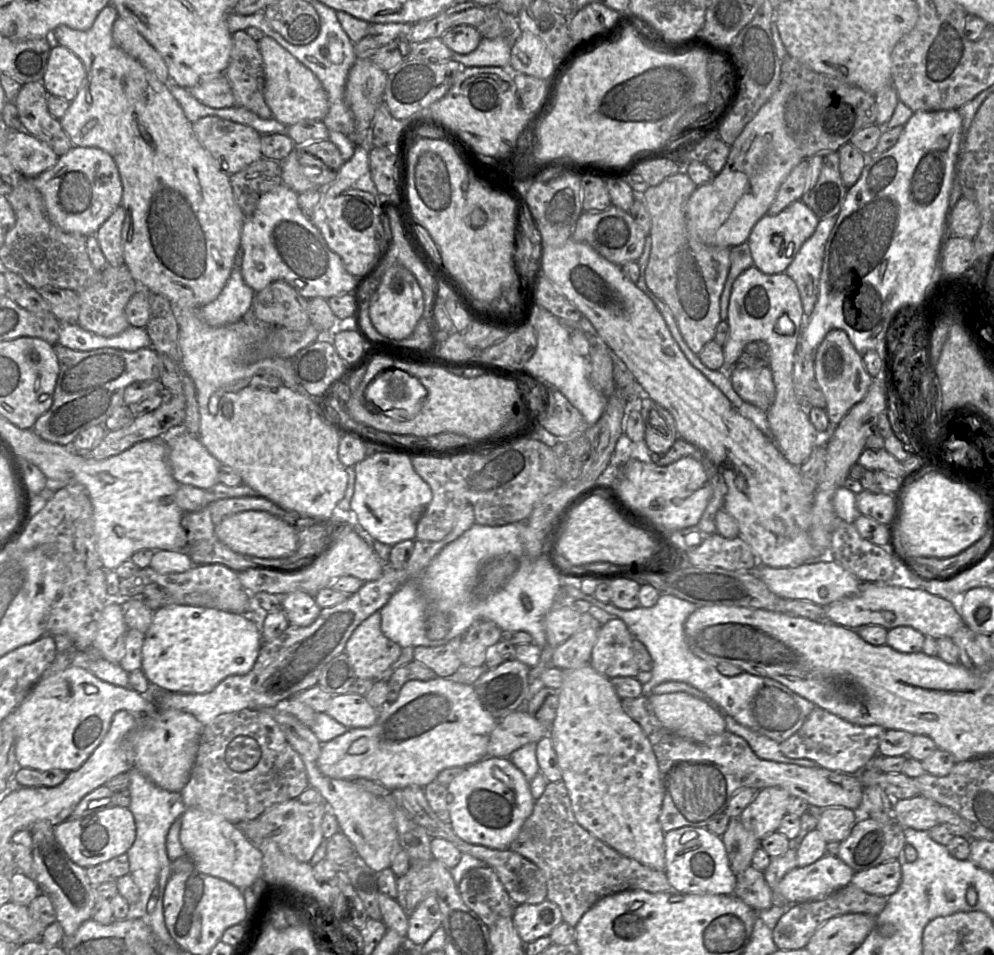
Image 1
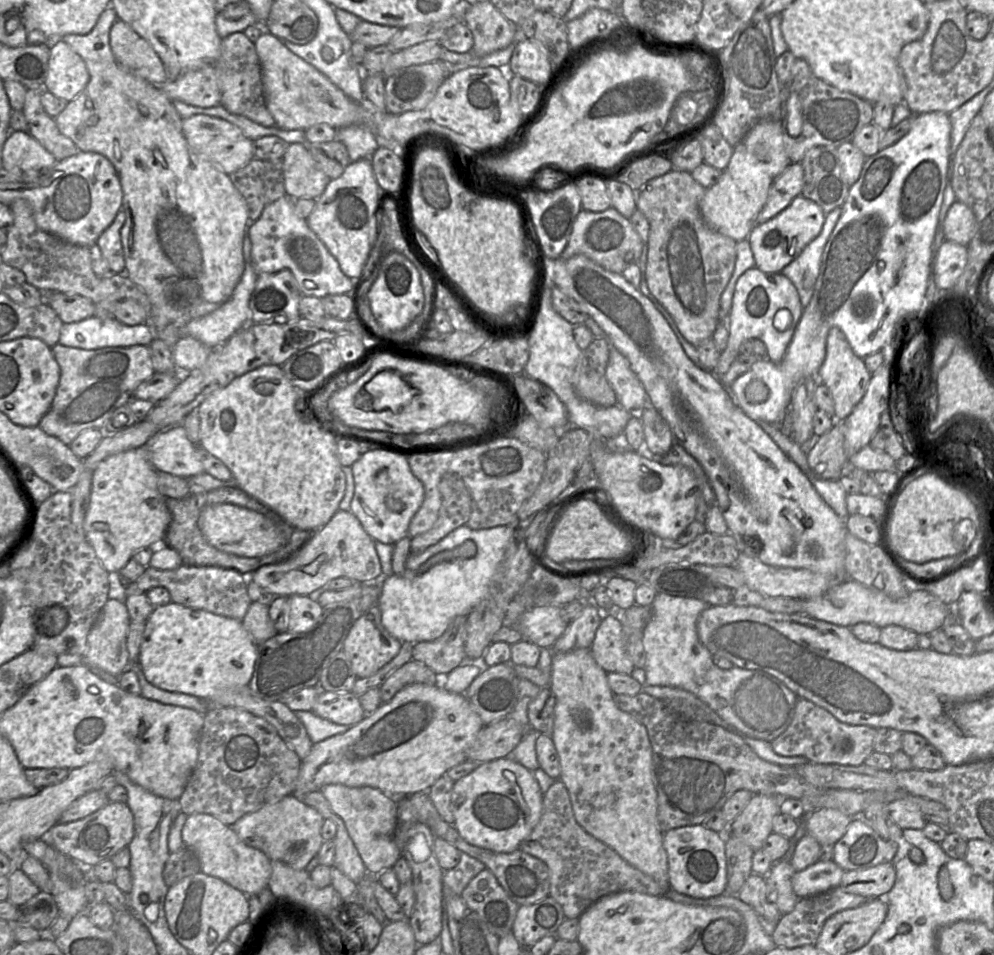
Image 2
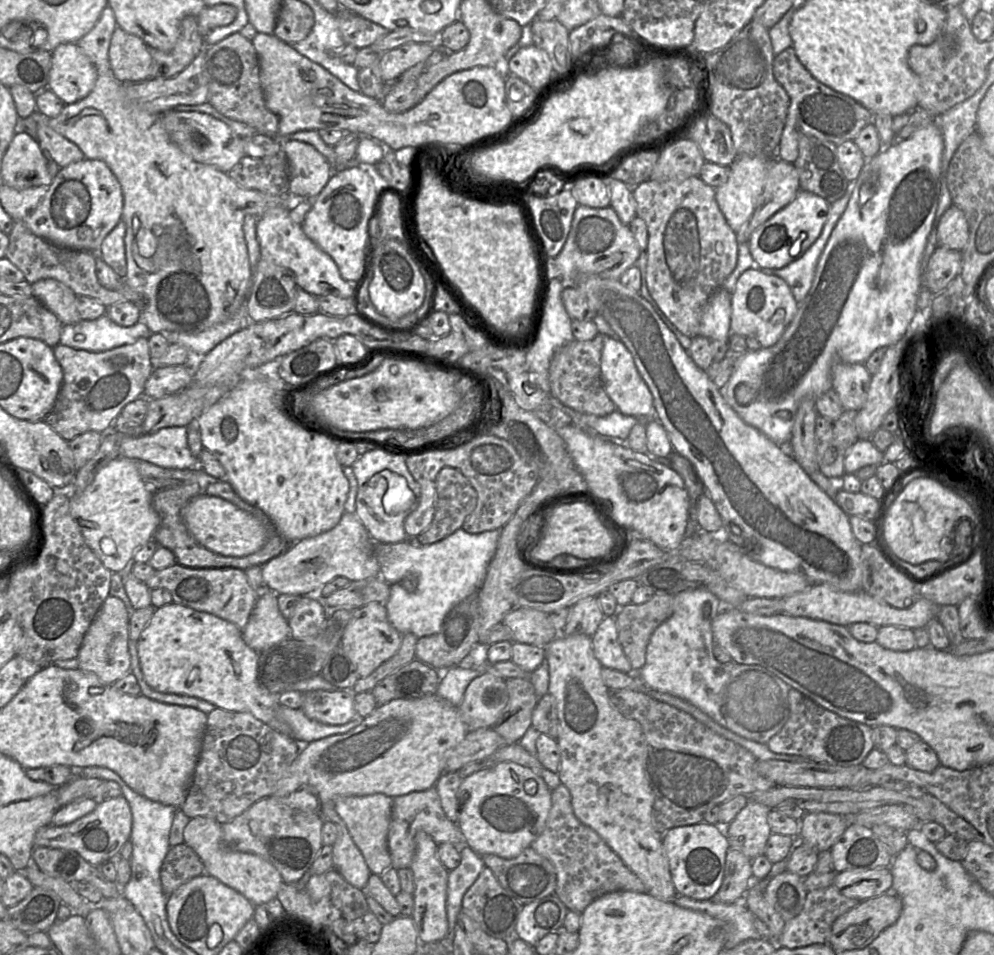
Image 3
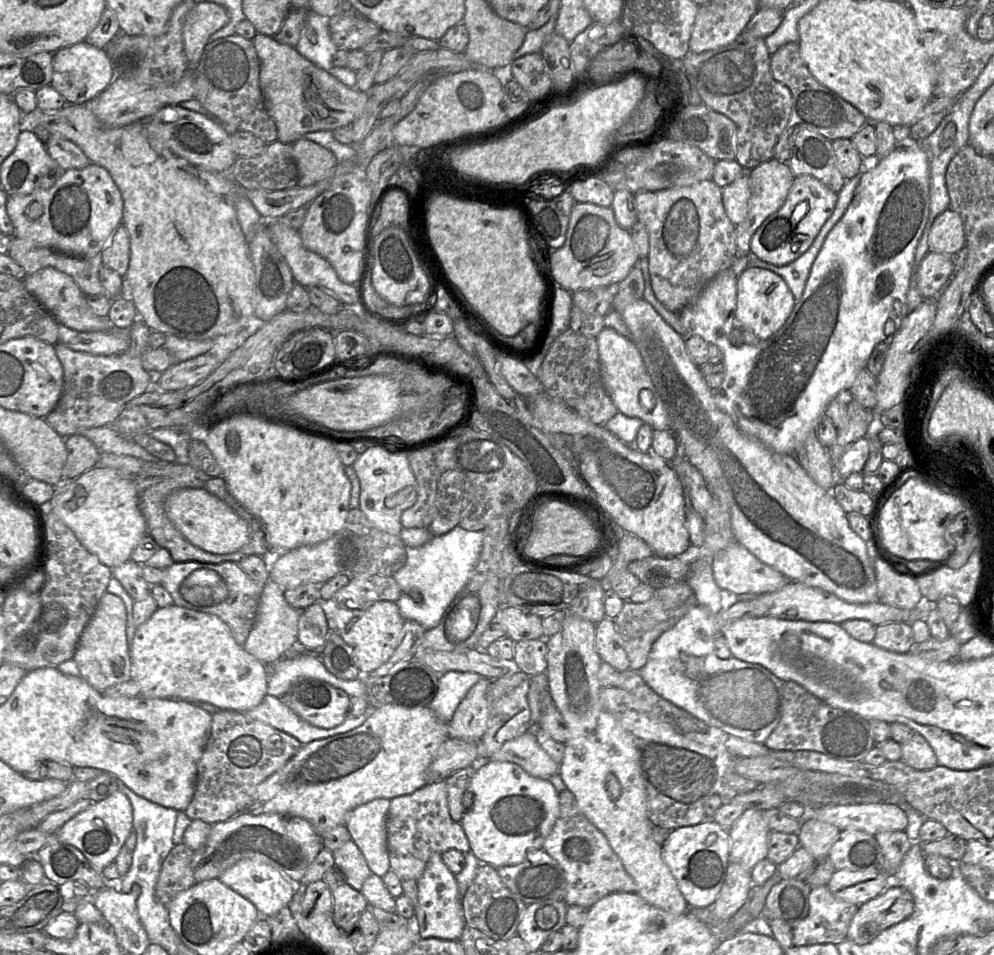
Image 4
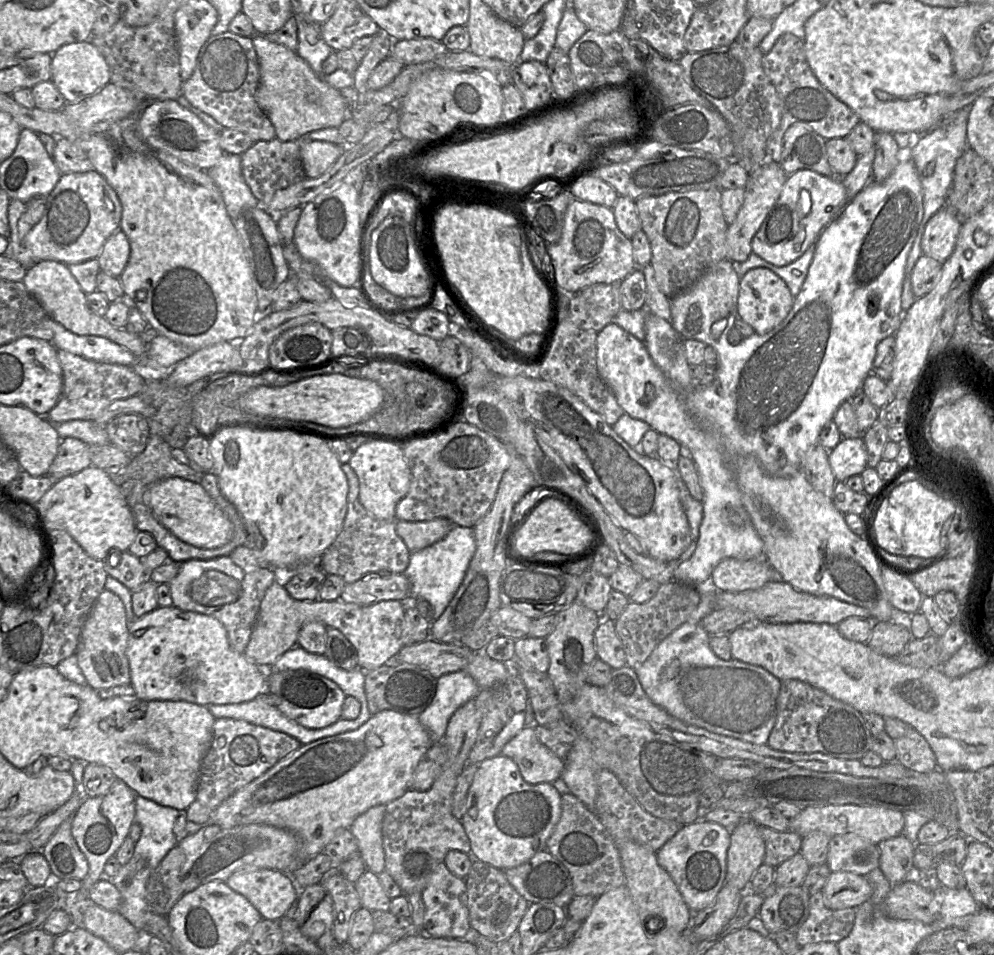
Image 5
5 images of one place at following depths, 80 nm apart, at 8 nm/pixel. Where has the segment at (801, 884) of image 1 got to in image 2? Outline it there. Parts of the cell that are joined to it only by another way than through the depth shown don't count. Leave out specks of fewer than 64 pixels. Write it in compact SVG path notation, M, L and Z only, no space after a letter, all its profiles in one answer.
M819 860L806 869L793 874L792 889L799 899L822 894L839 887L844 872L832 860Z

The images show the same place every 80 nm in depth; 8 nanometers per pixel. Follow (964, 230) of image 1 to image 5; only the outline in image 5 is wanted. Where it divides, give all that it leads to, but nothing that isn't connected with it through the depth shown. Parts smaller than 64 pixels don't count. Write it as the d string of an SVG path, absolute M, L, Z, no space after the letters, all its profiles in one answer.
M942 208L926 223L921 240L922 254L940 263L953 253L961 228L961 219L950 209Z

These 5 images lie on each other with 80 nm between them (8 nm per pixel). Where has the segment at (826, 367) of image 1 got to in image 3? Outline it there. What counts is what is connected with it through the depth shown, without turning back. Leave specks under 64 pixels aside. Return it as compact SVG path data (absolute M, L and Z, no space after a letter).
M839 362L832 367L832 388L844 410L859 411L867 400L872 375L864 364Z

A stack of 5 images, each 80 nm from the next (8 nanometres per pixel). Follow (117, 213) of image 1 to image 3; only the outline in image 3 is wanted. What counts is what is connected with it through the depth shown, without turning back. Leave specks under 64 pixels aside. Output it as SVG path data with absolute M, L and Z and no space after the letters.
M121 219L104 238L97 252L97 255L121 278L124 278L127 272L124 243L125 233L126 224Z

